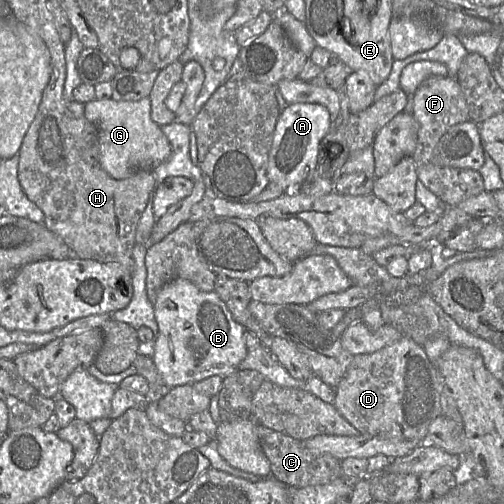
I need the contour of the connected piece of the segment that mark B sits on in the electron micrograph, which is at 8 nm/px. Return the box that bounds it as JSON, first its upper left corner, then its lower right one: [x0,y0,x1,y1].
[153,279,248,388]

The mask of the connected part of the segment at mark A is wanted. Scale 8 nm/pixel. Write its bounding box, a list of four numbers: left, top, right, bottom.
[267,103,332,192]

